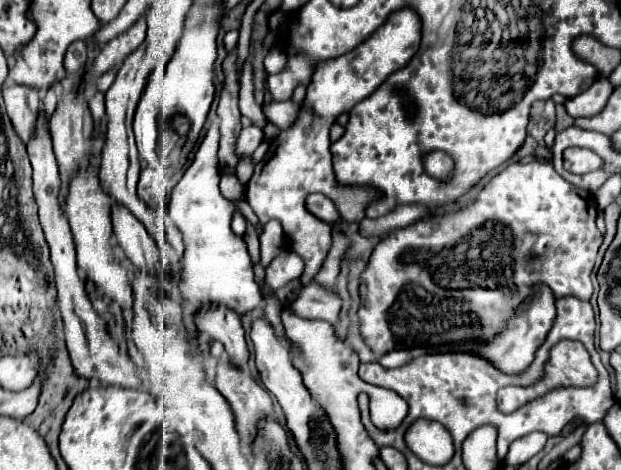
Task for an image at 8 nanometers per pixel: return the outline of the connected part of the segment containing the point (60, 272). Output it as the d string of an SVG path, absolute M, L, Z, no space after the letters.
M39 108L37 120L35 120L35 138L31 138L31 146L27 146L27 152L29 152L31 166L33 166L33 194L35 194L35 202L39 208L39 222L41 222L45 240L51 250L51 264L55 268L55 286L57 286L59 308L61 308L61 316L65 324L65 344L67 344L67 352L71 358L71 366L75 366L75 374L79 374L79 378L93 380L93 376L101 376L103 386L137 388L139 386L137 366L133 364L127 352L121 352L117 348L115 340L105 330L107 322L97 314L85 290L85 282L79 276L69 224L63 214L63 206L59 206L59 166L55 166L55 152L51 146L49 122L45 118L43 108Z

